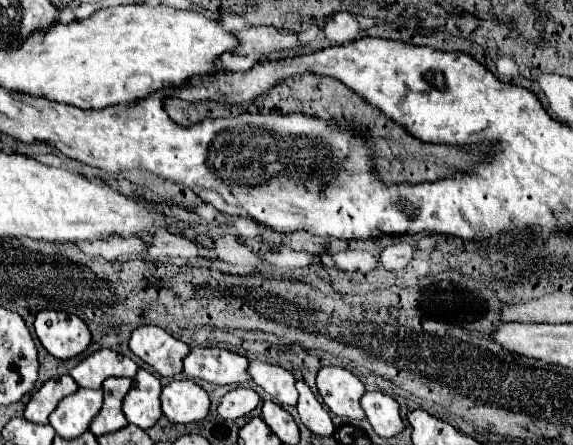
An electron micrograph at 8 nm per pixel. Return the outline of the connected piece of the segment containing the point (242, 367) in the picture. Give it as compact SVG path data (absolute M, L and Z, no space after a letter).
M194 348L184 358L184 374L210 384L242 384L248 376L248 360L220 348Z

